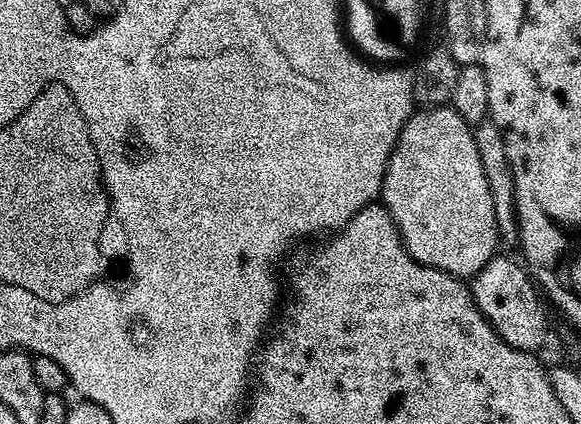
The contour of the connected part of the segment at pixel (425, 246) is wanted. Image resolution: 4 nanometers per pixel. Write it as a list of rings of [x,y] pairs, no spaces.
[[[448,105],[421,108],[409,115],[385,165],[379,198],[397,225],[409,255],[424,266],[471,280],[498,253],[495,204],[491,200],[491,188],[487,188],[487,176],[483,176],[483,160],[479,160],[473,130]]]

